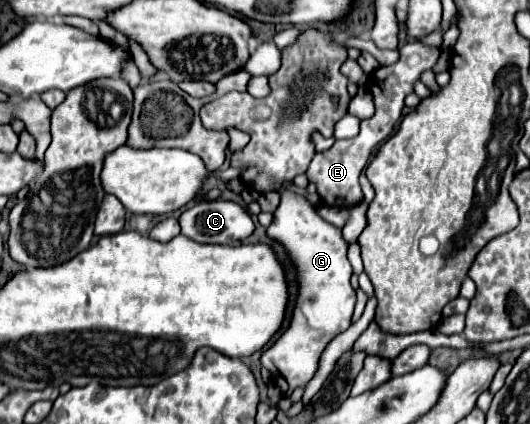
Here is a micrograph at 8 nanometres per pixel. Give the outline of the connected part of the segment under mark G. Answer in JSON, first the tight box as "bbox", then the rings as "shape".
{"bbox":[260,191,356,397],"shape":[[[294,191],[280,193],[280,205],[274,213],[274,221],[266,229],[266,235],[286,249],[294,265],[298,285],[290,325],[260,355],[260,365],[272,373],[278,389],[288,397],[296,387],[304,387],[314,377],[326,345],[338,333],[348,329],[356,293],[350,285],[352,265],[346,257],[348,243],[342,239],[342,231],[324,221],[304,195]]]}

